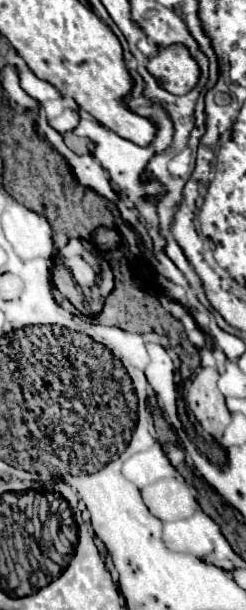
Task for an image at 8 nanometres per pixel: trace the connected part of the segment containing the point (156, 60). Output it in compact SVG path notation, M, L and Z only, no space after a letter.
M183 44L159 50L149 60L147 70L171 94L187 94L199 80L199 66Z

